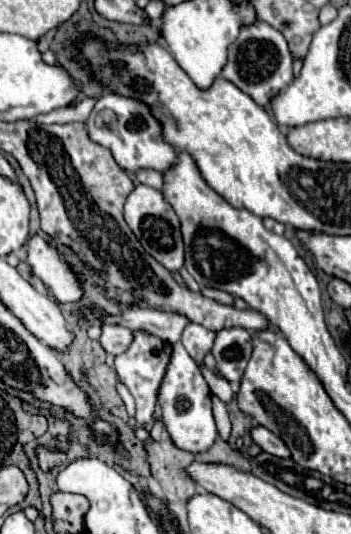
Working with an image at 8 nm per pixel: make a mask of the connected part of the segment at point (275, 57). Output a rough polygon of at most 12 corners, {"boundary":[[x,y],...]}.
{"boundary":[[241,26],[223,78],[259,106],[293,80],[287,40]]}

